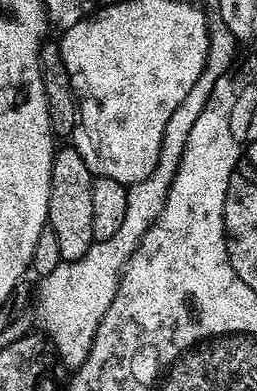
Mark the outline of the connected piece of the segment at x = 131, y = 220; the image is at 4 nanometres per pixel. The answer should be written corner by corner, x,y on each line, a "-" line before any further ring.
217,21
210,26
207,65
203,65
199,81
195,81
187,97
183,97
183,105
179,105
179,109
175,109
175,113
171,113
171,118
167,121
155,169
148,177
143,177
143,181
128,184
127,214
123,217
123,225
115,233
115,237
107,237
107,241
102,243
94,241
91,249
83,253
83,257
70,263
62,261
40,280
41,287
39,283
35,291
35,315
39,320
40,330
47,336
56,358
58,355
62,365
69,367
68,369
81,367
87,359
87,353
91,353
99,321
107,313
107,309
111,309
111,301
115,301
121,272
129,264
130,257
140,245
147,229
151,229
159,213
163,213
163,205
167,205
167,193
171,193
171,181
175,181
175,173
179,169
183,149
187,149
187,139
191,137
195,120
198,119
199,113
203,113
211,97
211,89
215,89
215,81
228,75
234,66
238,58
237,47
239,40
231,33
231,29
227,29
227,25

